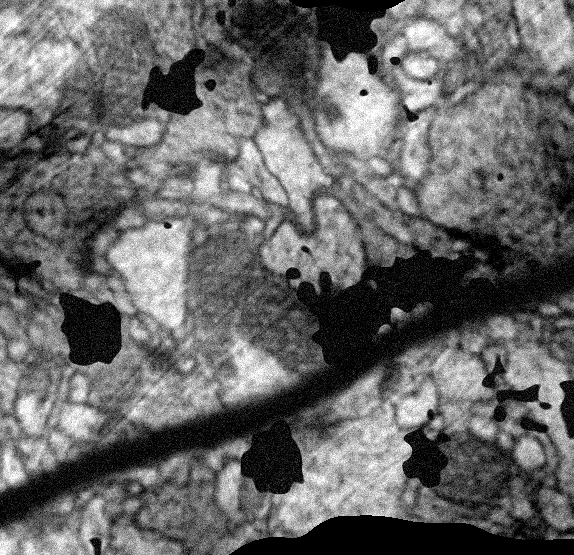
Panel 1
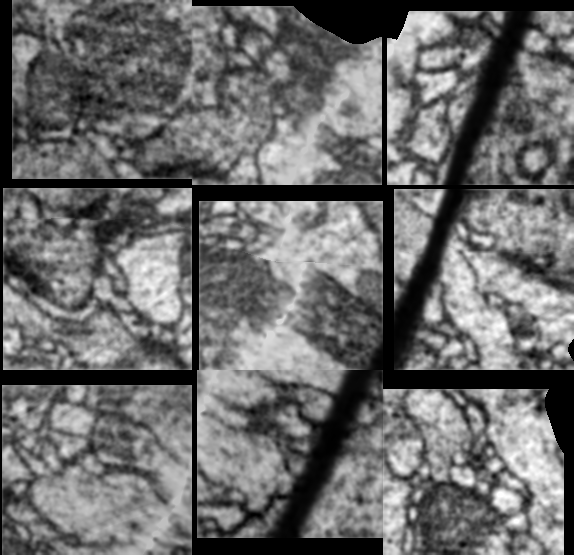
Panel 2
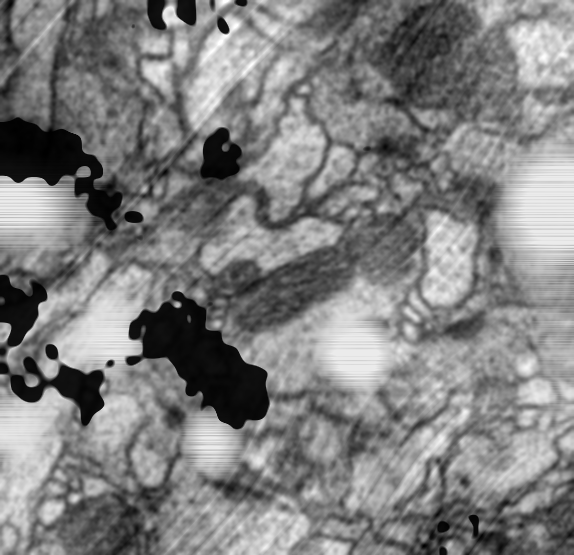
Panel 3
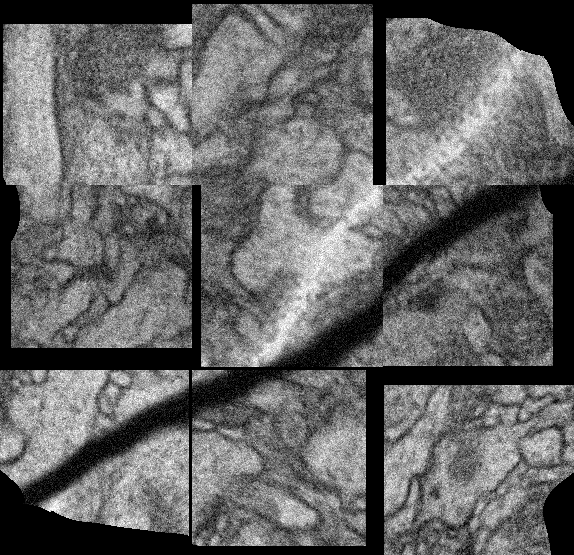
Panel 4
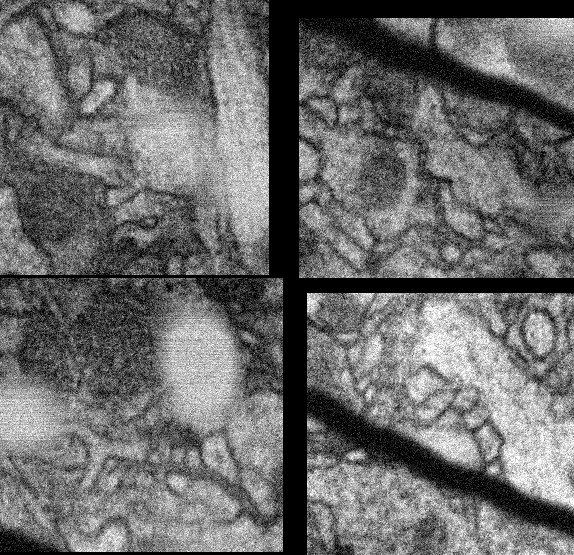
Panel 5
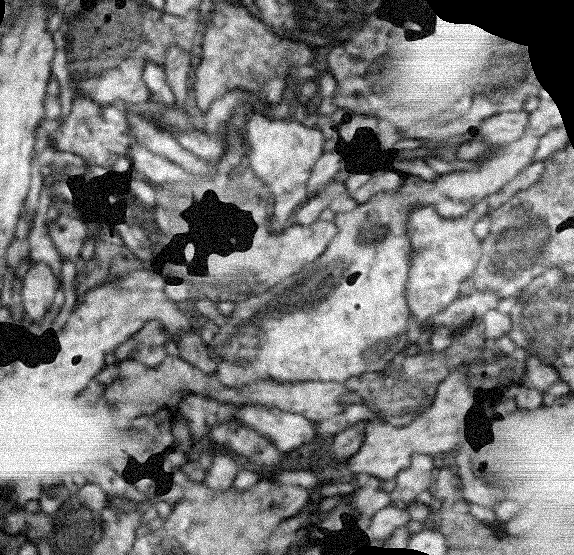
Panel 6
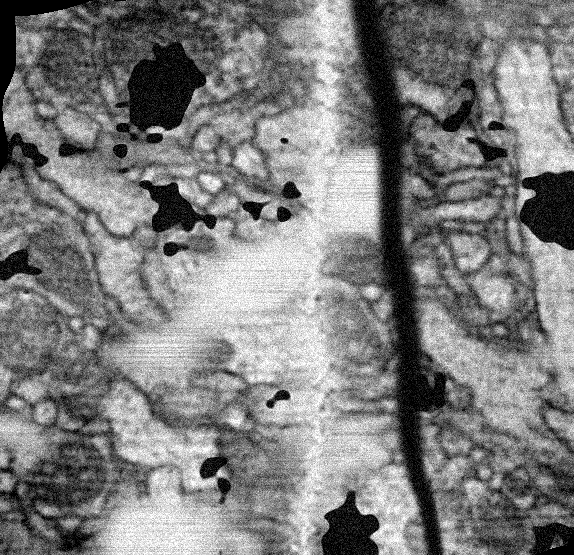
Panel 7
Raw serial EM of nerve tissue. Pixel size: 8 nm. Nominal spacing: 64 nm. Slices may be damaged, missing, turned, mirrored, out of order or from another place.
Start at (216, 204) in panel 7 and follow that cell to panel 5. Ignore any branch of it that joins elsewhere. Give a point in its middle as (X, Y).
(194, 512)

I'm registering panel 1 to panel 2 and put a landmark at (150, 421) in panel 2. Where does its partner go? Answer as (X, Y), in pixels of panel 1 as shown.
(146, 414)

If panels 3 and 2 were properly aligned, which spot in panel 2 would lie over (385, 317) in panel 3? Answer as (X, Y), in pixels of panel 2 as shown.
(214, 358)

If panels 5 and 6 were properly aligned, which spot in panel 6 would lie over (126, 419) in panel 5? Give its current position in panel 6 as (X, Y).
(419, 131)

